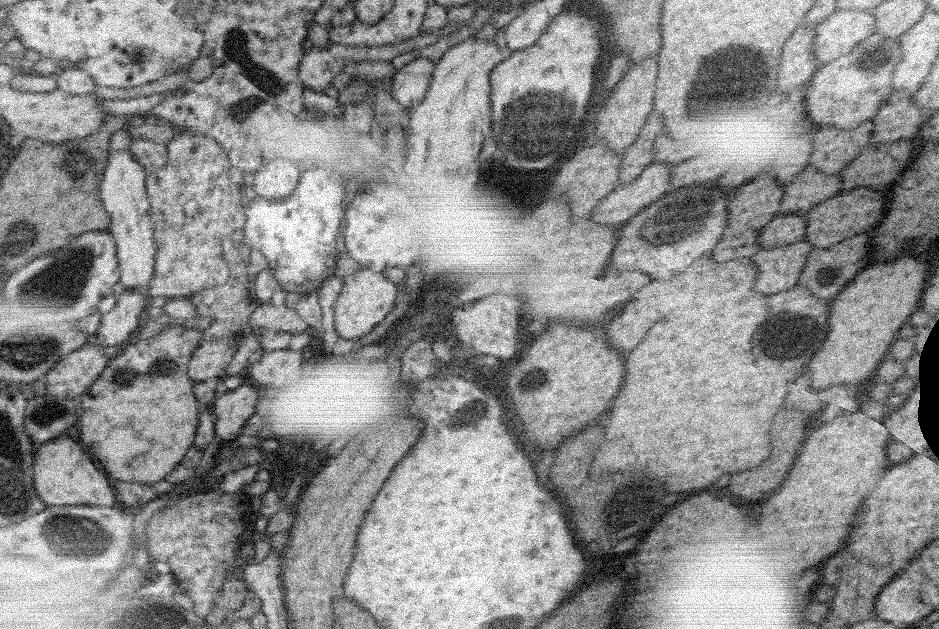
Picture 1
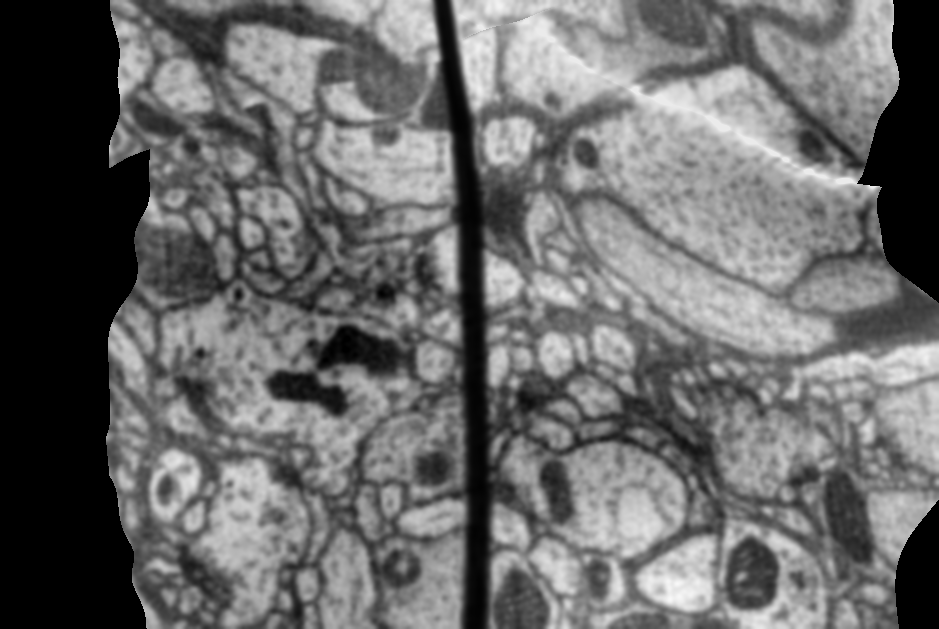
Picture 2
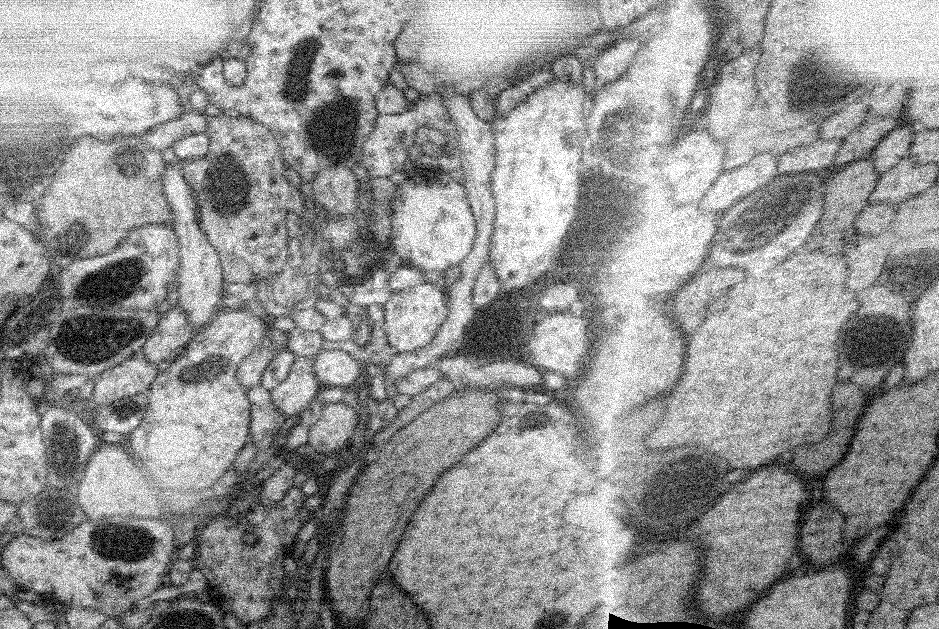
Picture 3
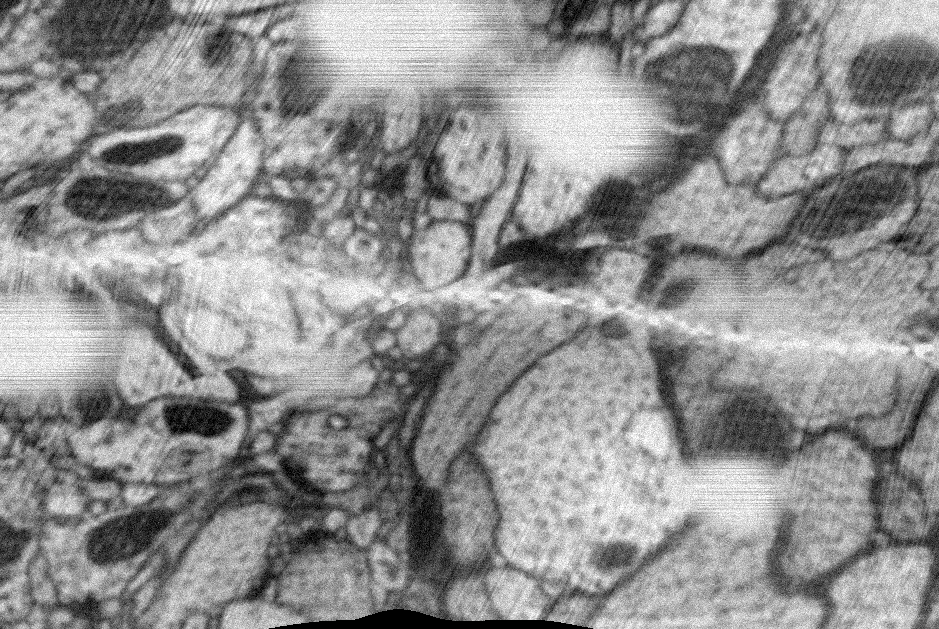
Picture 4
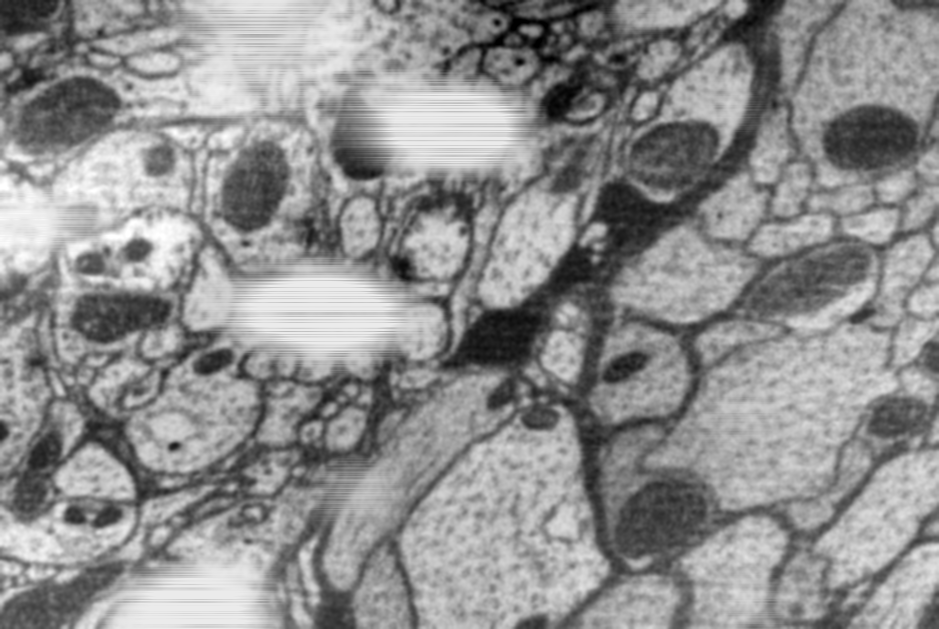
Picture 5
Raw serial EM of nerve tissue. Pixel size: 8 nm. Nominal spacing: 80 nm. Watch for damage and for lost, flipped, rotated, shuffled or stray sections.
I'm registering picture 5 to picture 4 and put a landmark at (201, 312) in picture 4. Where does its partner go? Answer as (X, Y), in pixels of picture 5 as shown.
(168, 412)

